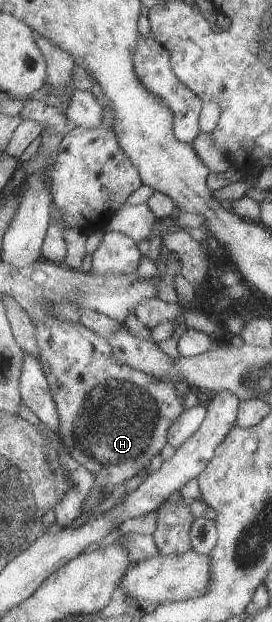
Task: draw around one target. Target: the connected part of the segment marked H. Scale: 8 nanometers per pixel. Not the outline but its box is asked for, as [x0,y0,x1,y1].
[35,316,185,487]

